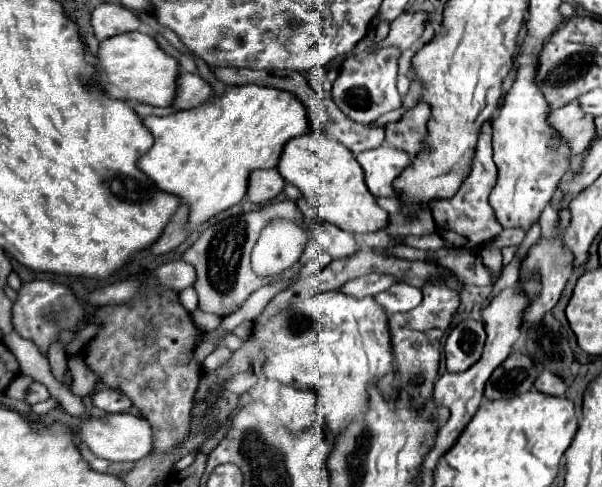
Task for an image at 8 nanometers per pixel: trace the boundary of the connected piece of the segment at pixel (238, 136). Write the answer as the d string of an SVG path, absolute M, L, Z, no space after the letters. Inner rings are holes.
M229 86L221 98L213 98L193 110L175 112L171 116L147 116L143 124L153 134L153 146L137 160L137 168L145 172L155 186L173 194L189 208L189 230L207 222L215 214L239 204L247 194L249 174L261 168L275 168L287 140L309 130L305 106L289 92L265 86Z

